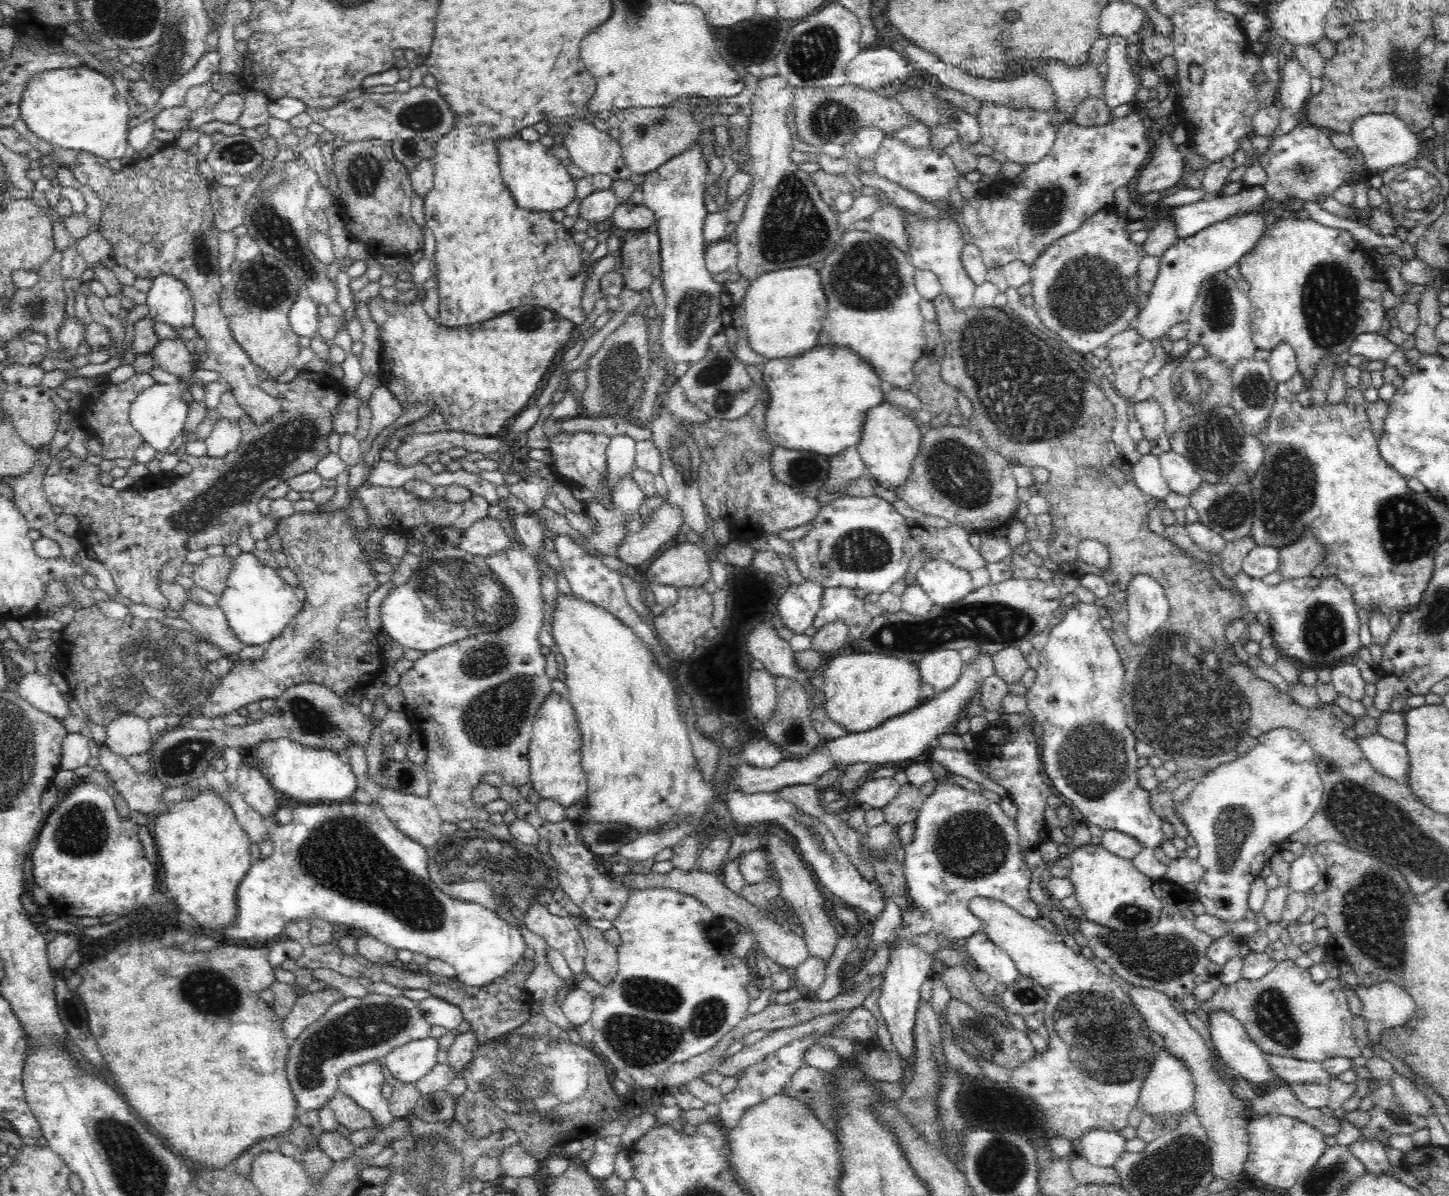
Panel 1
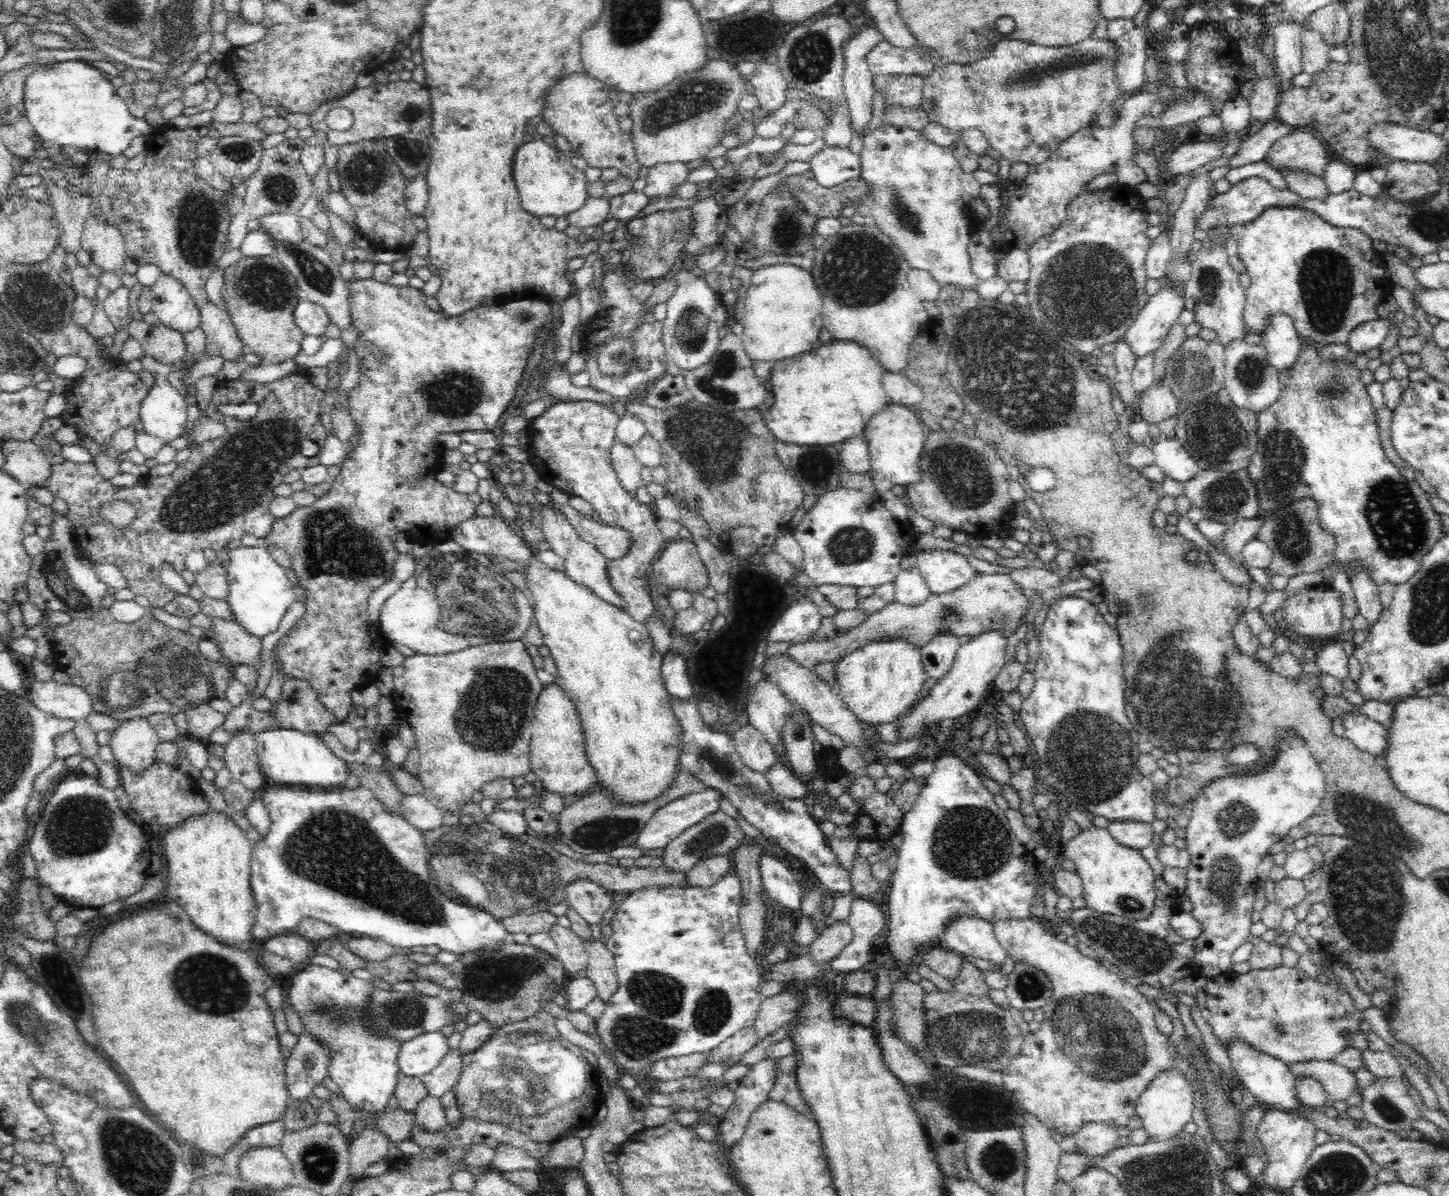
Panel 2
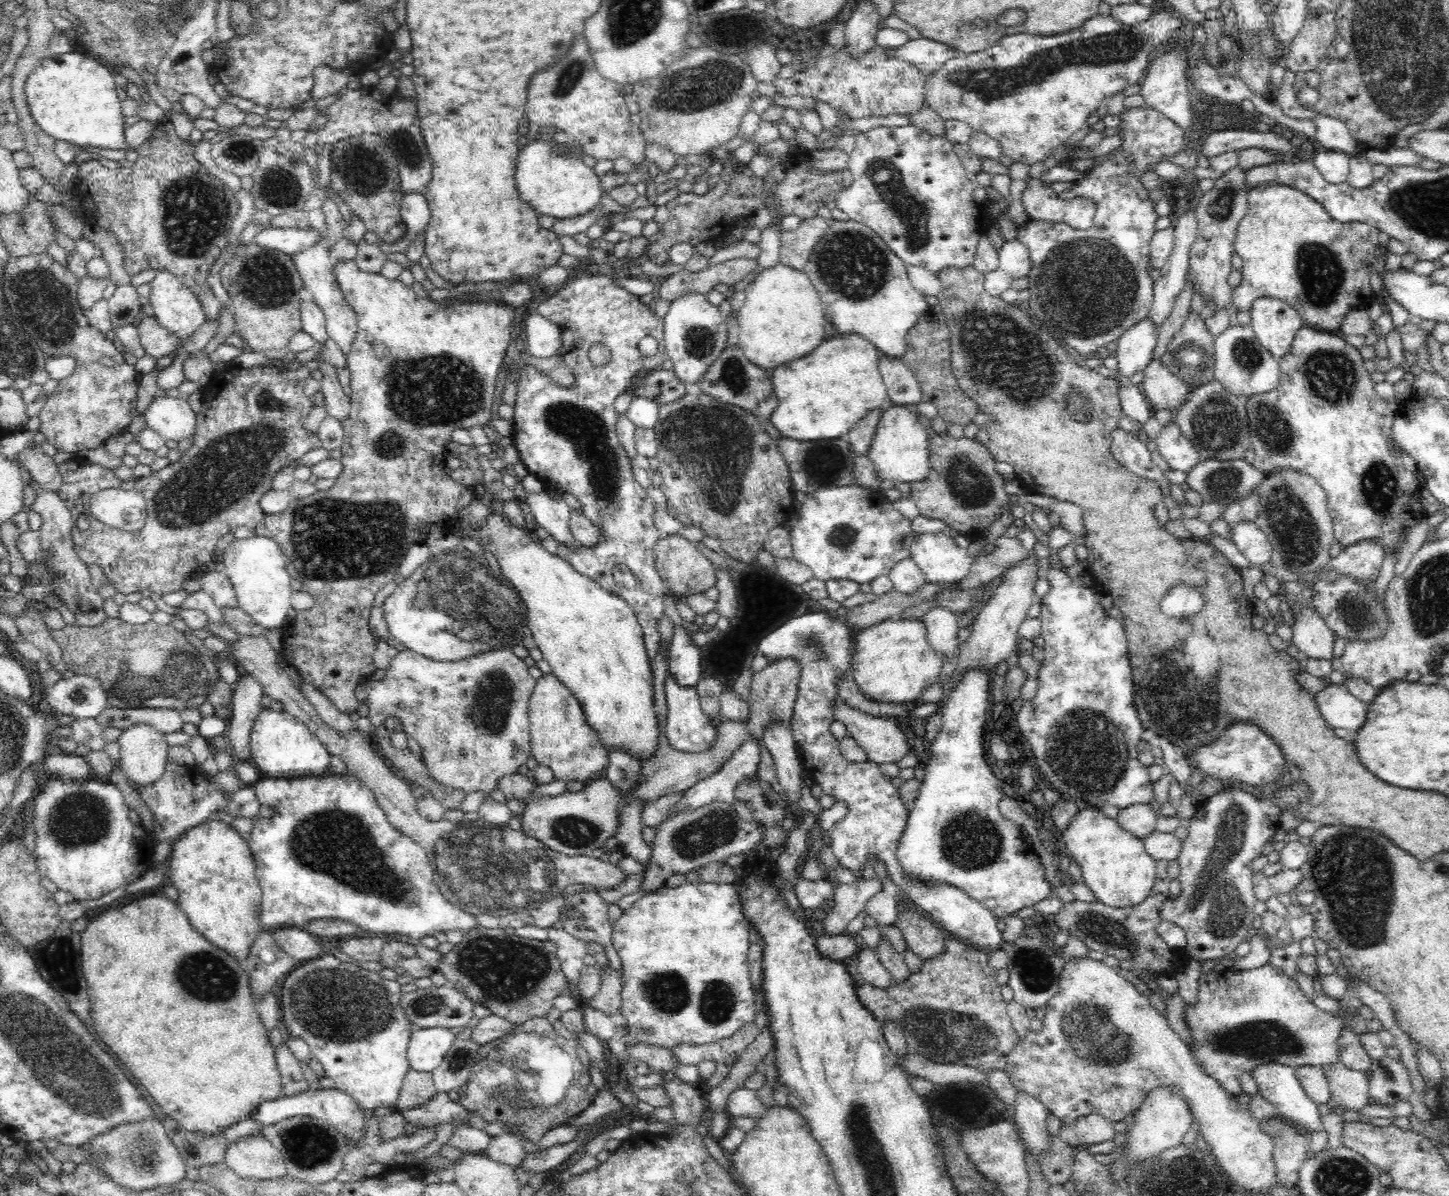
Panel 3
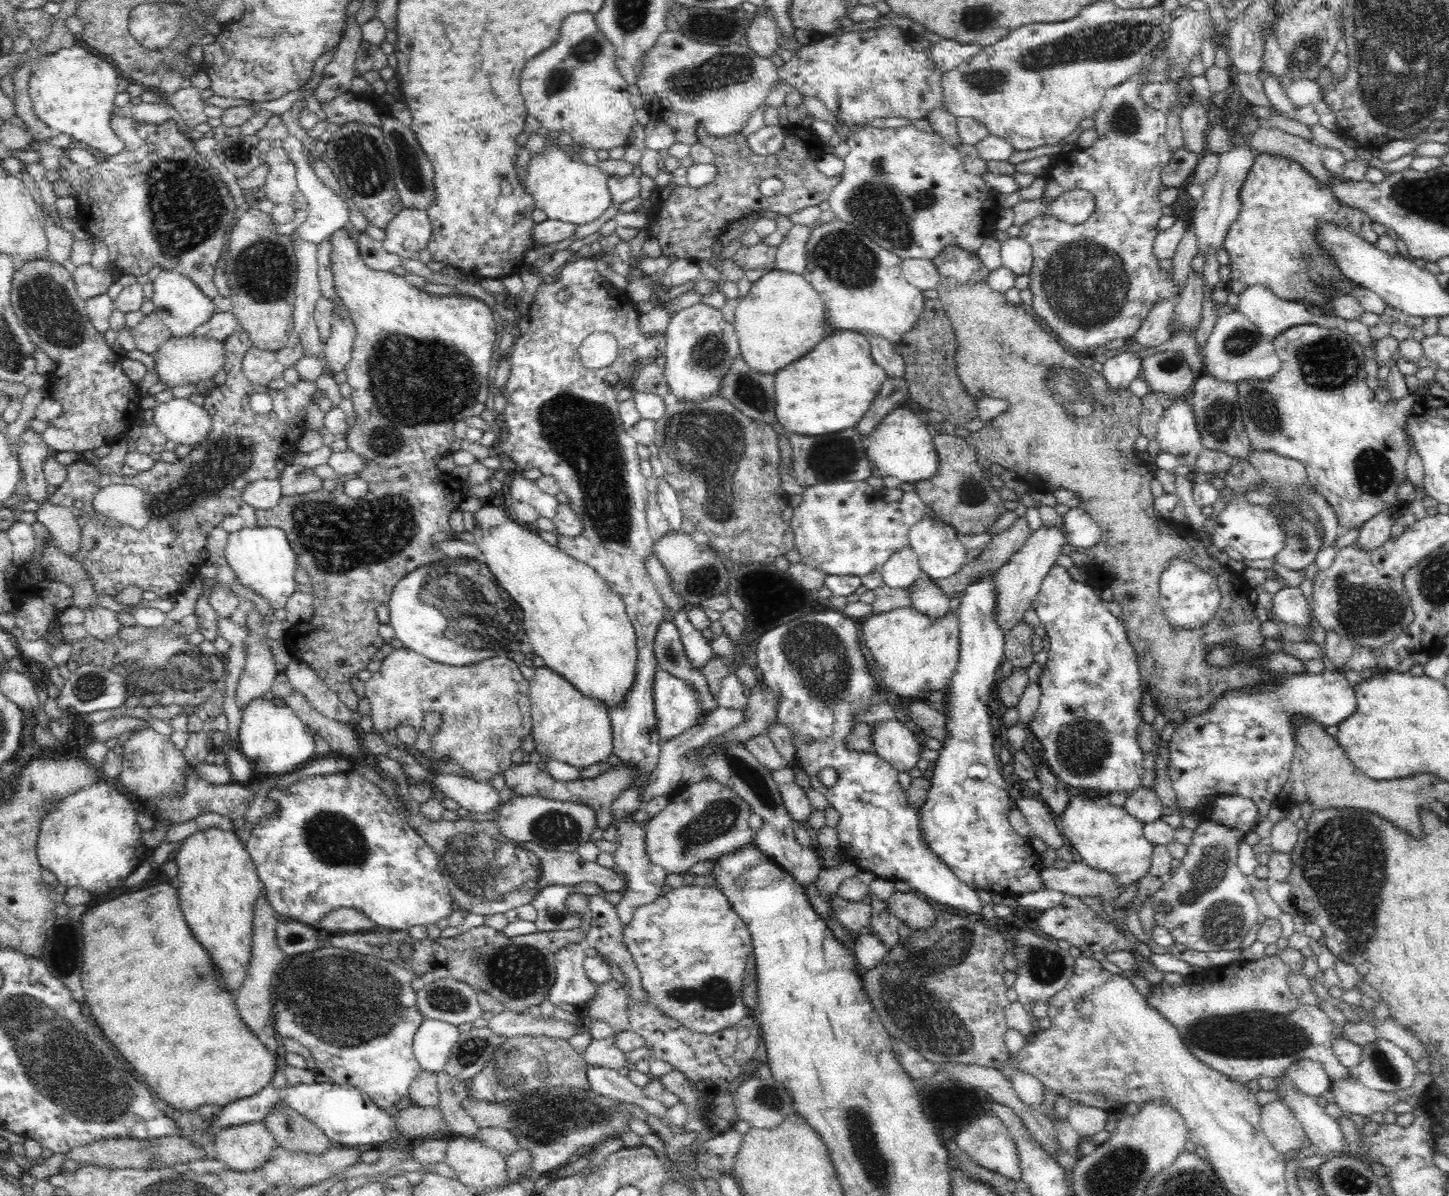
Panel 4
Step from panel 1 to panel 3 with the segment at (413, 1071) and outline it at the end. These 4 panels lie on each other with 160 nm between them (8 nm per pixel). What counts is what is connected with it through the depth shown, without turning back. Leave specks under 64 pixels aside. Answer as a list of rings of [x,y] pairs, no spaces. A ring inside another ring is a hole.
[[[449,1028],[414,1030],[406,1050],[410,1069],[432,1073],[443,1062],[455,1039]]]

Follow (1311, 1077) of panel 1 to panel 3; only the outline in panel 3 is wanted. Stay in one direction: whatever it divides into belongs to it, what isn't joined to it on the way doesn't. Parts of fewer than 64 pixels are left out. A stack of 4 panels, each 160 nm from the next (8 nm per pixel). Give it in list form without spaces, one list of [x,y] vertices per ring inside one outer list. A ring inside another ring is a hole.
[[[1340,1062],[1323,1070],[1329,1083],[1331,1104],[1356,1111],[1369,1104],[1369,1079],[1365,1072],[1350,1070]]]

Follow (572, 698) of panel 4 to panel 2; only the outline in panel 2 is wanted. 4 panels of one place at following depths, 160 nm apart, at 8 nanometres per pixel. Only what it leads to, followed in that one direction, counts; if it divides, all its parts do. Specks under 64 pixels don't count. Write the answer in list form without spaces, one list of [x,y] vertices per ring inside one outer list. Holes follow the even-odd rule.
[[[554,682],[540,691],[534,709],[529,746],[532,771],[542,781],[544,788],[562,795],[562,798],[567,794],[581,796],[592,784],[596,784],[597,778],[594,767],[586,757],[585,735],[574,701]]]

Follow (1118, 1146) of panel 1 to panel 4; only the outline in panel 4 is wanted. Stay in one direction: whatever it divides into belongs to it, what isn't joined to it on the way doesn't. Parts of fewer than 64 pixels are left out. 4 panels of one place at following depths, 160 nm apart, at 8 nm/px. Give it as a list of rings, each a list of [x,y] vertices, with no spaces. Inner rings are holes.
[[[1074,1103],[1068,1112],[1067,1120],[1071,1127],[1084,1139],[1090,1139],[1094,1134],[1104,1130],[1107,1111],[1082,1103]]]

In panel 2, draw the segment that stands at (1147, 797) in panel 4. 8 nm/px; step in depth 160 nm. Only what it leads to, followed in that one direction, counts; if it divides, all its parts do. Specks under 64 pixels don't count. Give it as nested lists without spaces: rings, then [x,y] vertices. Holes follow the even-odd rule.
[[[1112,821],[1109,823],[1108,831],[1114,837],[1116,843],[1126,845],[1130,849],[1142,849],[1153,845],[1152,823],[1140,821]]]

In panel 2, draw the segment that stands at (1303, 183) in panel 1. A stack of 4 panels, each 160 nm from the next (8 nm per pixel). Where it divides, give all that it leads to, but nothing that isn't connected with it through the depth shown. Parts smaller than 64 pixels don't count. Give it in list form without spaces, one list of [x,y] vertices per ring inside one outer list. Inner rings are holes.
[[[1292,128],[1288,136],[1279,138],[1270,147],[1270,150],[1267,152],[1268,157],[1270,157],[1268,164],[1278,171],[1280,169],[1310,171],[1310,173],[1323,178],[1324,167],[1329,159],[1326,155],[1327,151],[1328,145],[1313,131],[1302,128]]]

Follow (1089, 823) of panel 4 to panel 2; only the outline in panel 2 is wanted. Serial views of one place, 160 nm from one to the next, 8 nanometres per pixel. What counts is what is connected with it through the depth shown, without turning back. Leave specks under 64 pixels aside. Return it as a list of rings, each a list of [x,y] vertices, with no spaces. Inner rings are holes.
[[[1091,825],[1081,830],[1062,847],[1062,857],[1074,861],[1076,872],[1082,879],[1082,897],[1088,907],[1097,913],[1122,916],[1126,919],[1145,919],[1154,908],[1156,887],[1154,872],[1138,849],[1116,843],[1108,827]]]

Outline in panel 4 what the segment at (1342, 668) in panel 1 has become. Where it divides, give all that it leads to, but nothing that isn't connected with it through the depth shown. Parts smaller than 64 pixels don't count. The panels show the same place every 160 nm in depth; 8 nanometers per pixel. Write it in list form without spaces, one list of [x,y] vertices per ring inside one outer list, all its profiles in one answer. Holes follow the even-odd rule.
[[[1282,588],[1272,595],[1270,615],[1274,620],[1286,622],[1307,631],[1311,627],[1310,602],[1300,588]]]

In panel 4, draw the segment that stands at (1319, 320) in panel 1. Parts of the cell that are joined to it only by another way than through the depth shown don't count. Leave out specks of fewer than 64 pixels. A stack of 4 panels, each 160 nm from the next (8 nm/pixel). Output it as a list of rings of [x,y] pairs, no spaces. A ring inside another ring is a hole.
[[[1259,153],[1255,157],[1239,190],[1239,199],[1241,200],[1239,216],[1227,228],[1223,240],[1223,247],[1230,255],[1231,278],[1224,284],[1228,290],[1239,296],[1249,286],[1260,284],[1281,299],[1307,304],[1311,310],[1322,313],[1332,313],[1331,298],[1336,293],[1352,294],[1350,289],[1353,282],[1332,264],[1332,259],[1322,251],[1315,238],[1321,226],[1326,221],[1332,221],[1336,225],[1342,225],[1354,235],[1362,237],[1366,242],[1375,244],[1379,236],[1372,229],[1374,222],[1366,212],[1344,205],[1330,191],[1330,187],[1326,187],[1322,181],[1312,176],[1294,160],[1270,153]],[[1332,280],[1338,281],[1333,285]]]

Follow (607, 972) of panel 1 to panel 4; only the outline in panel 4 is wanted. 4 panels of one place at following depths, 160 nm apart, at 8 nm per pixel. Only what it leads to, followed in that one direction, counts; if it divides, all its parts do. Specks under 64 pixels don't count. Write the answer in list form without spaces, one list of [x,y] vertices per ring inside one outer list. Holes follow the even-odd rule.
[[[614,979],[600,985],[597,990],[597,996],[590,1001],[590,1008],[588,1008],[590,1018],[606,1022],[613,1032],[630,1030],[627,996],[627,989]]]

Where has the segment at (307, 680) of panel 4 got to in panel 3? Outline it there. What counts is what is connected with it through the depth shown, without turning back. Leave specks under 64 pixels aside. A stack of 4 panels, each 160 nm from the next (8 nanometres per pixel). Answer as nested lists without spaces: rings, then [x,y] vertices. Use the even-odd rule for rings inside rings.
[[[302,678],[301,685],[298,687],[317,710],[320,718],[326,721],[330,727],[334,727],[343,736],[352,732],[352,729],[356,729],[356,724],[350,719],[350,715],[338,710],[336,705],[330,702],[328,696],[320,693],[320,690],[316,689],[316,687],[312,687],[312,683],[308,683]]]

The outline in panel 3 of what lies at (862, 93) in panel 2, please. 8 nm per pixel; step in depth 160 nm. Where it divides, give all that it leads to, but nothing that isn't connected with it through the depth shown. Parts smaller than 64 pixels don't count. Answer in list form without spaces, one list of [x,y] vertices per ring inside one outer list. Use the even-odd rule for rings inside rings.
[[[872,2],[858,4],[850,20],[845,22],[845,41],[849,45],[849,56],[852,59],[859,59],[870,52],[870,48],[878,46],[876,36],[879,31],[878,23],[881,21],[877,7]]]

